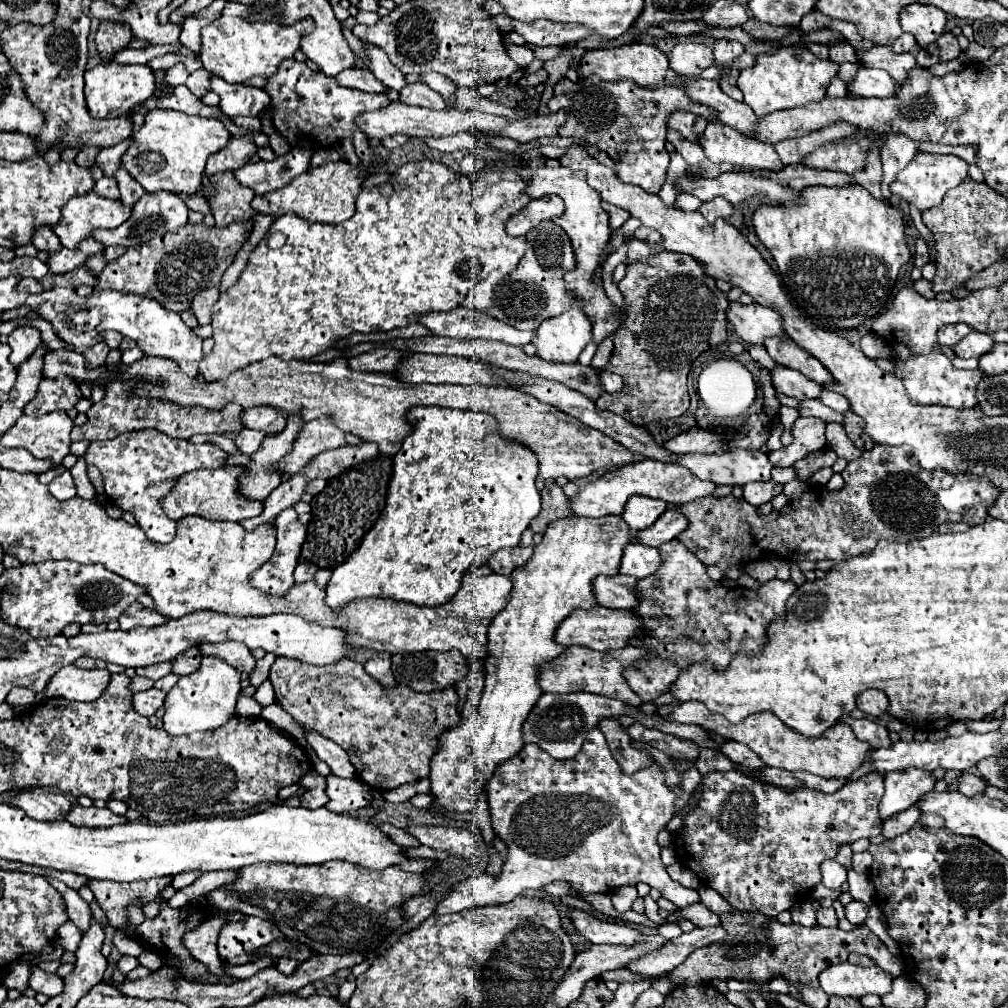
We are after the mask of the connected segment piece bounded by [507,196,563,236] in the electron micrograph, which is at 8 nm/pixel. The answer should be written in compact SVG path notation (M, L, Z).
M543 196L543 198L531 200L523 210L519 210L507 220L507 234L525 236L539 222L553 220L559 214L563 214L563 200L559 196Z

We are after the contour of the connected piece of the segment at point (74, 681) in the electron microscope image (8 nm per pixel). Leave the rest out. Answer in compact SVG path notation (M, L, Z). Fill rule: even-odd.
M77 666L61 668L55 678L45 688L45 696L53 698L67 698L67 700L79 700L79 702L93 702L97 700L105 688L109 686L111 674L109 670L81 670Z

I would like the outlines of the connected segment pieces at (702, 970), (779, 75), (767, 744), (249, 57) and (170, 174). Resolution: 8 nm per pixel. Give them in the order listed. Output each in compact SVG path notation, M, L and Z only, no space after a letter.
M729 912L721 914L721 926L727 936L719 942L713 942L705 948L695 950L683 964L679 964L671 974L671 982L677 986L699 986L707 984L713 978L719 980L741 980L741 982L771 982L773 978L785 978L791 988L789 996L801 1000L797 984L805 984L811 988L819 987L819 972L827 966L847 962L849 954L865 954L875 960L875 964L887 970L893 976L899 976L905 968L905 962L899 956L893 956L887 946L863 926L843 932L841 928L823 928L813 926L805 928L801 924L781 924L777 918L765 916L761 912Z
M779 48L777 52L765 52L755 56L755 66L741 70L737 86L745 96L745 104L757 114L765 116L777 110L799 108L809 102L819 102L831 78L839 72L839 64L831 60L821 60L805 48Z
M683 702L673 708L673 714L669 718L679 720L683 724L699 724L707 732L719 734L727 740L747 744L751 750L755 750L759 754L759 758L767 766L775 766L775 768L783 768L783 770L805 770L805 772L817 774L821 778L849 778L859 768L859 764L865 760L865 756L871 748L867 742L857 740L851 726L845 722L837 722L835 726L831 726L817 738L805 738L803 734L785 726L771 712L757 712L757 714L747 716L739 724L731 724L725 716L709 712L699 702Z
M227 2L225 8L223 8L223 14L217 20L213 20L209 26L203 28L203 48L201 48L201 54L199 54L199 58L203 62L203 68L207 72L217 74L219 78L223 78L229 84L245 82L251 76L269 78L271 74L275 74L281 60L291 58L299 50L301 34L311 30L311 22L299 22L299 24L293 24L293 26L279 26L275 22L257 22L257 20L247 22L245 20L247 14L249 14L249 6L237 4L237 2Z
M151 110L145 116L143 126L131 134L131 144L127 152L121 156L123 168L135 178L147 192L183 192L183 194L195 194L201 186L203 180L203 170L205 170L205 160L219 152L227 142L229 142L229 132L225 124L217 118L203 118L203 116L189 116L189 114L179 114L175 110Z

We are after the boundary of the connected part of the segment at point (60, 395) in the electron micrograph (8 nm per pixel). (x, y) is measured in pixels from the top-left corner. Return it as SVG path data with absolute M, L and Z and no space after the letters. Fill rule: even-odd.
M60 375L56 379L43 378L39 384L35 400L25 406L29 416L47 414L53 410L71 410L81 398L81 390L72 378Z

